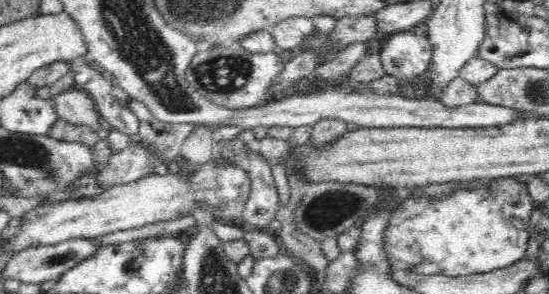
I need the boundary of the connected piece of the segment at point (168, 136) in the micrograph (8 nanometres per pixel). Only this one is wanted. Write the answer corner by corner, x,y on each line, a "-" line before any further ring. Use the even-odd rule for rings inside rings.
130,100
127,106
139,119
138,135
142,139
143,146
149,152
159,154
167,162
177,161
180,157
181,145
189,137
191,131
204,126
207,126
211,131
221,129
221,126
211,126
211,124
172,124
159,121
151,114
151,111
137,100

